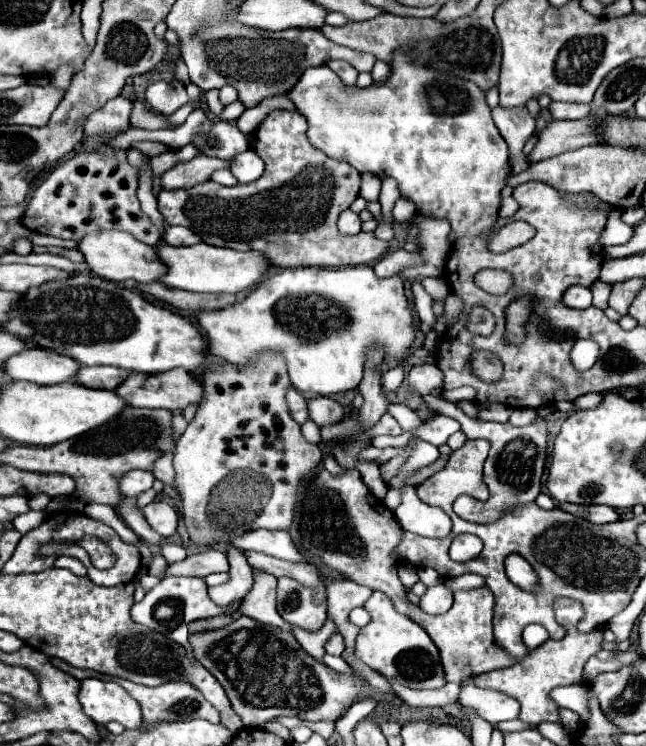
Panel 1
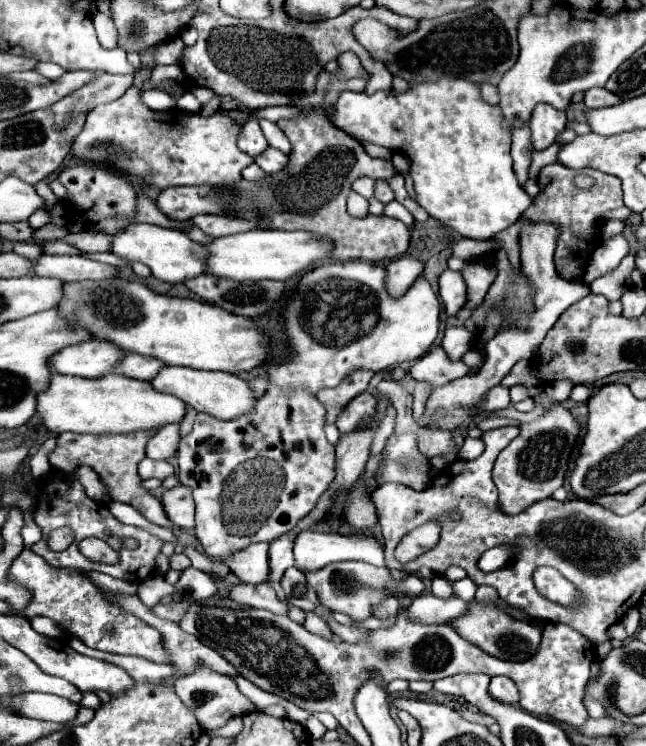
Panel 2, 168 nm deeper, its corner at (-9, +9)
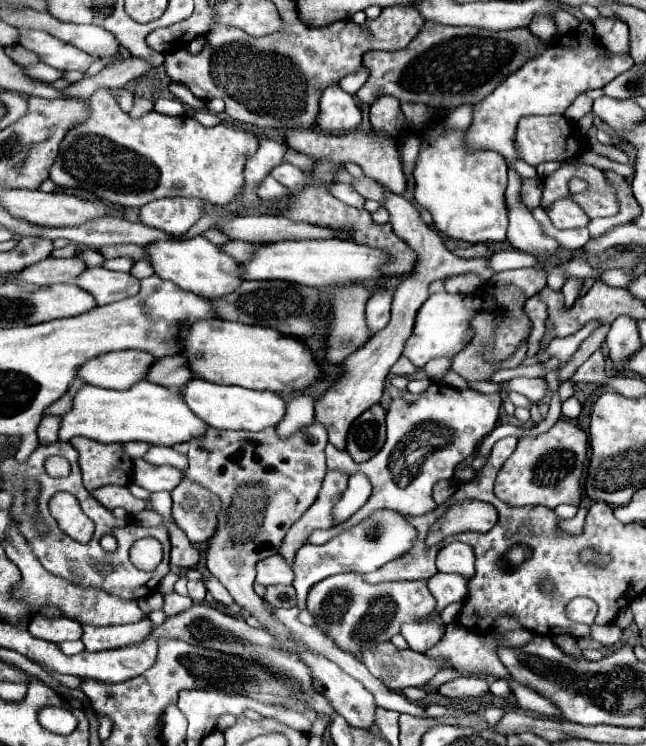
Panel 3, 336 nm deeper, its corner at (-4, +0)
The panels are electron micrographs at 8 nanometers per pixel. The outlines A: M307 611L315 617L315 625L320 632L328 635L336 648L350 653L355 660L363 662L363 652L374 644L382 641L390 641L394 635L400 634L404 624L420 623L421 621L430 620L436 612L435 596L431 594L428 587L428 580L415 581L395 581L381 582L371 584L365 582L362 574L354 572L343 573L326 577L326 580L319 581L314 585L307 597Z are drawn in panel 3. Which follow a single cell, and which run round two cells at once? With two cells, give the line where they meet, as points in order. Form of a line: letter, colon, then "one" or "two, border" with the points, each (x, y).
A: one

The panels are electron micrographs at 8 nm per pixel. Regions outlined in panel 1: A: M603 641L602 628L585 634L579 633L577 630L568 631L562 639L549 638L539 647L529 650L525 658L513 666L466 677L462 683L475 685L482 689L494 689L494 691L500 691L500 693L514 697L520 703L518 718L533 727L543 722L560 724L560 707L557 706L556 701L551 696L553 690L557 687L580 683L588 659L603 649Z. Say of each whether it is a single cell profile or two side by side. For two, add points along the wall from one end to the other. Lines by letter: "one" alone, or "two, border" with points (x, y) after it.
A: one

